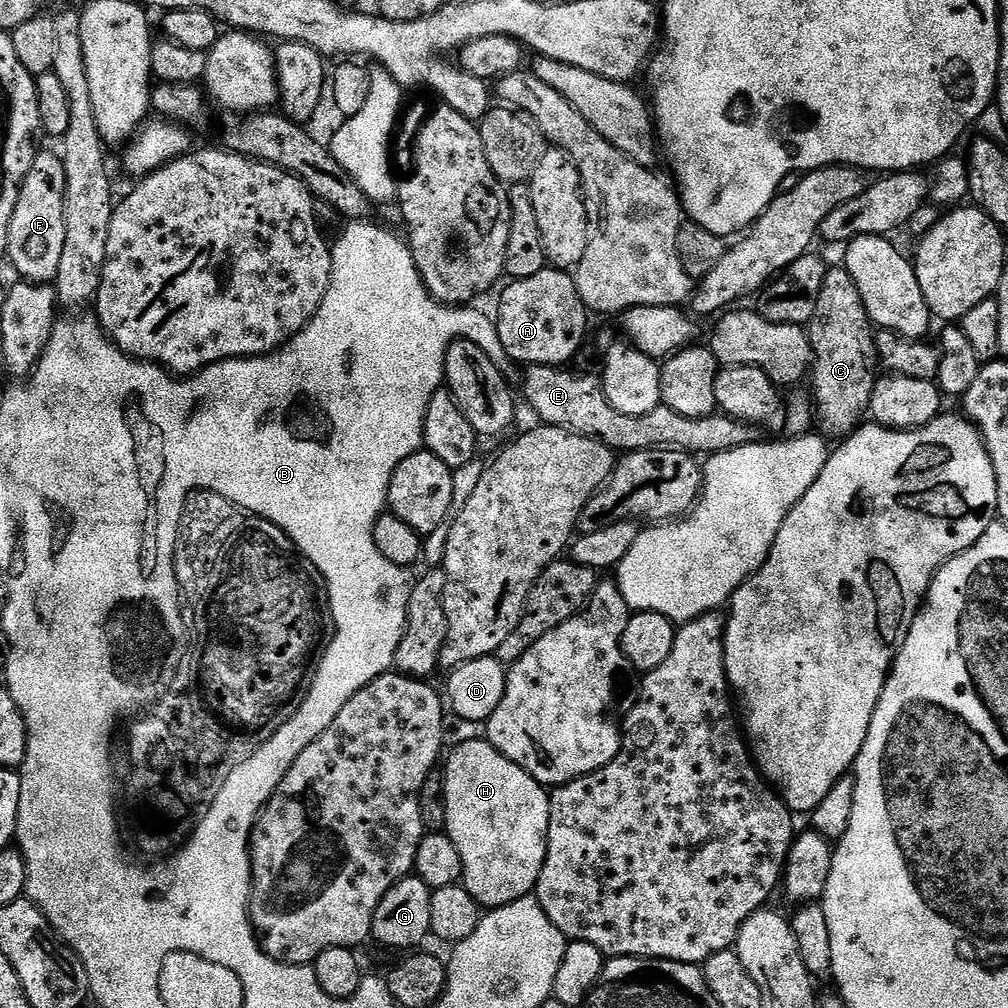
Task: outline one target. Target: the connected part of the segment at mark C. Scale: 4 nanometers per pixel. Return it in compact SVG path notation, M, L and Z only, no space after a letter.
M829 267L822 282L822 294L818 294L818 306L814 306L814 318L808 321L806 331L814 357L810 381L818 432L829 441L843 442L865 423L878 379L876 368L881 367L873 322L866 314L866 306L862 306L862 294L858 294L858 286L854 286L847 268Z

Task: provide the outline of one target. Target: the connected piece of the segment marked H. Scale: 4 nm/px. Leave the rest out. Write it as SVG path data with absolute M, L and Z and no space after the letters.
M487 739L468 740L465 744L460 744L452 753L447 753L446 759L442 764L444 773L444 805L446 806L446 822L444 827L446 835L458 846L458 854L462 854L462 866L464 867L464 879L462 887L468 891L476 900L476 903L485 909L501 908L518 898L529 895L535 889L540 871L544 865L544 859L548 853L548 819L550 818L550 806L548 805L550 796L546 791L545 785L539 784L526 770L522 770L510 758L506 758L494 745L488 743Z

